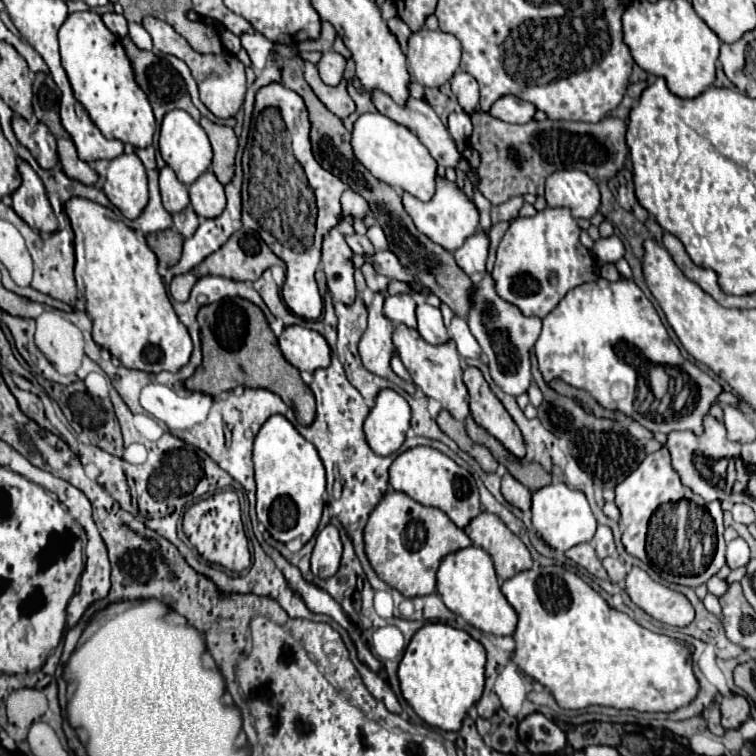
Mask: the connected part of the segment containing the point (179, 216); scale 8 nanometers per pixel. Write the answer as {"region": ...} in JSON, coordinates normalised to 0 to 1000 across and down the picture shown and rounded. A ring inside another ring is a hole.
{"region":[[[253,271],[245,274],[245,276],[237,279],[237,282],[229,282],[229,303],[231,303],[234,308],[239,308],[242,313],[255,311],[255,306],[261,306],[261,300],[263,300],[263,287],[261,287],[261,282],[255,279]]]}

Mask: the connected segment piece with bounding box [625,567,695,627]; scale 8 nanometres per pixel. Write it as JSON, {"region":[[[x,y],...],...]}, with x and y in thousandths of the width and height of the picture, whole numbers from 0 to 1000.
{"region":[[[837,750],[829,761],[827,782],[843,803],[848,803],[872,824],[888,829],[909,829],[919,816],[919,808],[906,787],[866,771],[845,750]]]}

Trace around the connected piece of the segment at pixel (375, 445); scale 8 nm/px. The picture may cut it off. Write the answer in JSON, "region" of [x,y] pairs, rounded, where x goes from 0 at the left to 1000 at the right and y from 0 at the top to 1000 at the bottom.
{"region":[[[504,515],[480,565],[488,591],[507,604],[528,597],[541,567],[541,552],[538,530],[520,515]]]}

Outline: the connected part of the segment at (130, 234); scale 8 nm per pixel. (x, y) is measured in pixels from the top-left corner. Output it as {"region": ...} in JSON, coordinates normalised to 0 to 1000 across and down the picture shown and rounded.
{"region":[[[110,261],[91,263],[91,269],[86,269],[86,279],[99,306],[99,351],[107,353],[104,358],[110,358],[107,366],[112,374],[115,414],[123,425],[123,451],[131,459],[142,462],[171,488],[194,493],[234,493],[242,483],[247,483],[255,456],[247,433],[237,425],[231,409],[226,406],[220,377],[216,377],[216,369],[208,361],[208,340],[197,329],[192,311],[171,303],[147,276]]]}

